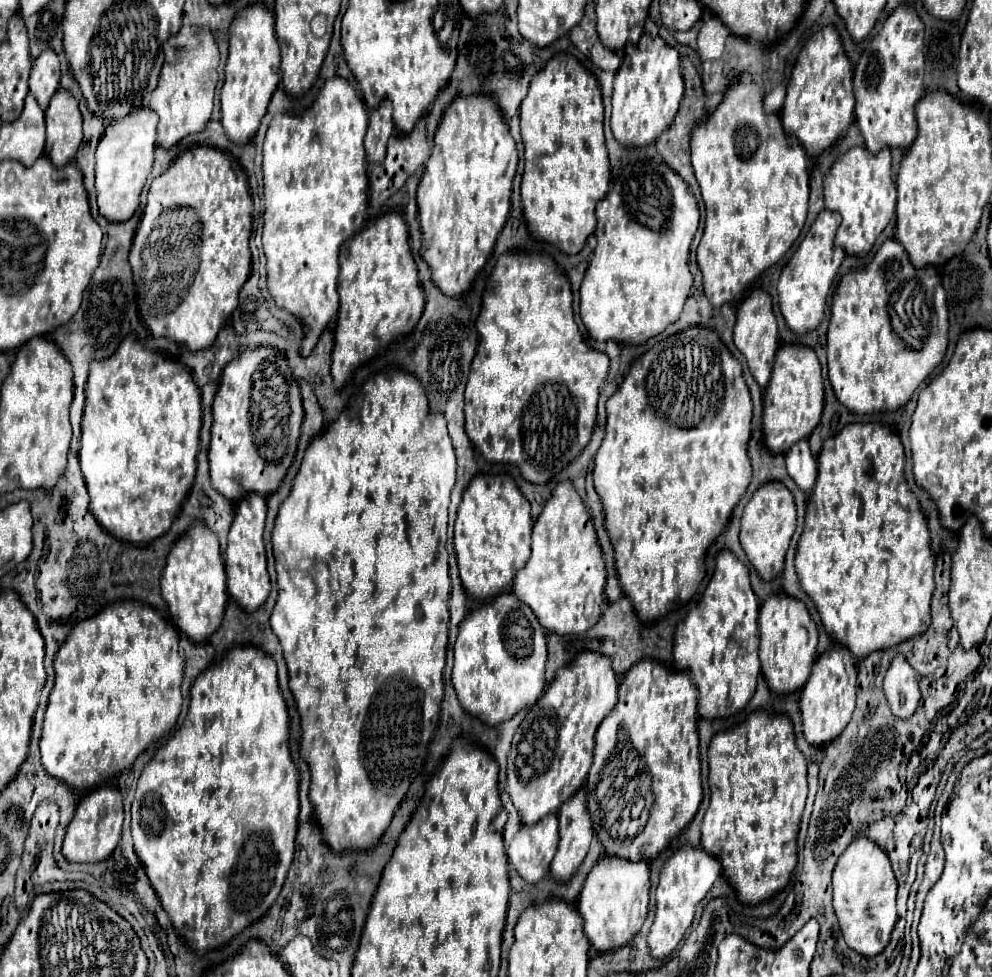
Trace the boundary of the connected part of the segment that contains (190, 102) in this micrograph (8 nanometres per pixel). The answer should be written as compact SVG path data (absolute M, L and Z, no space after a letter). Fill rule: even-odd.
M185 24L179 32L179 36L171 42L171 46L165 46L165 64L159 76L159 84L155 88L155 92L151 94L151 110L159 116L159 124L157 124L157 144L165 150L169 150L171 146L175 146L179 140L183 140L189 134L201 132L205 128L205 124L211 118L211 110L213 110L213 96L215 96L215 86L217 86L217 78L219 78L219 48L217 42L213 38L213 34L209 32L209 28L199 26L199 36L191 34L191 26Z

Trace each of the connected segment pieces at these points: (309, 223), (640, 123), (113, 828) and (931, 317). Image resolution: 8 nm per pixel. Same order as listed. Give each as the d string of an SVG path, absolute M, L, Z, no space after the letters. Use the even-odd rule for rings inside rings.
M333 78L317 94L315 104L303 116L277 114L267 130L263 146L263 250L267 256L267 288L273 302L293 314L303 324L303 340L299 354L311 354L321 332L335 322L339 312L337 276L339 248L357 234L367 220L367 158L363 138L367 132L367 106L357 90L343 78Z
M643 34L639 44L625 48L625 58L615 74L613 86L613 116L611 130L615 140L625 148L643 148L653 142L673 124L683 98L683 76L679 52L667 46L661 38Z
M99 786L91 790L77 806L63 840L63 856L69 862L103 862L121 840L123 824L123 796L115 786Z
M885 240L867 268L843 276L833 296L831 322L827 332L827 360L829 380L837 400L853 414L869 414L875 410L887 412L905 406L917 386L943 360L947 350L947 332L947 296L935 268L917 270L897 240Z

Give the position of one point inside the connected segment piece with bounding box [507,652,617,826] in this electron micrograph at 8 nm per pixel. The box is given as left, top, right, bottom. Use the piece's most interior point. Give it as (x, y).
(552, 750)

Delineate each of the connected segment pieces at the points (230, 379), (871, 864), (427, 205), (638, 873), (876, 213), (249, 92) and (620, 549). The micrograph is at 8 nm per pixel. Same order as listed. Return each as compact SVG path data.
M273 348L243 350L225 366L213 402L209 446L213 488L231 502L251 492L265 498L273 494L295 460L303 418L301 392L285 356Z
M869 838L853 840L833 870L833 908L843 938L861 956L877 956L891 940L897 922L897 880L889 856Z
M459 96L439 124L435 146L417 190L423 234L421 256L443 294L453 298L469 292L477 272L491 256L509 214L515 170L515 140L497 102L489 96Z
M601 858L589 872L581 890L577 910L585 922L583 930L597 952L625 946L643 926L649 906L649 866L645 860L627 862L621 858Z
M857 146L841 156L825 178L825 208L841 214L835 242L851 256L867 256L877 236L895 216L897 186L891 178L889 166L889 148L883 148L879 154L869 154L869 150Z
M263 4L245 8L231 24L229 58L225 66L225 84L221 88L221 124L231 142L245 144L259 130L273 92L281 84L279 42L273 28L273 14Z
M689 328L685 332L669 336L659 346L651 348L643 358L639 358L629 374L625 376L619 390L609 398L607 402L607 434L603 438L603 444L595 456L595 490L603 504L605 514L605 530L609 532L613 550L615 550L615 570L619 584L623 588L623 594L633 602L633 610L639 616L641 622L651 622L657 618L663 618L669 614L669 610L675 604L687 604L701 580L705 578L705 554L709 546L715 542L715 538L725 530L733 508L739 504L741 496L747 492L747 486L751 482L751 464L747 456L747 442L751 438L751 396L749 388L741 376L741 364L733 358L733 354L725 348L725 344L719 340L719 336L709 328Z

